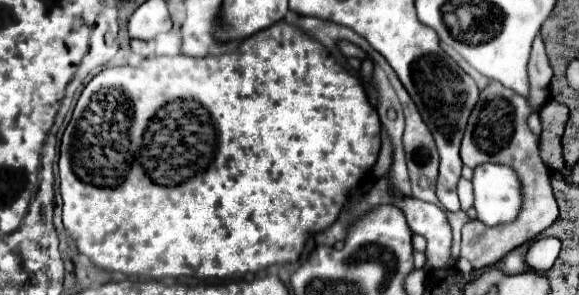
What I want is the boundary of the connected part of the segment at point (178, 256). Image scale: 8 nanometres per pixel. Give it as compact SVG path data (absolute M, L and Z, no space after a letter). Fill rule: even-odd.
M280 21L256 33L254 37L242 41L240 47L242 49L236 49L234 53L206 55L200 59L186 57L186 55L150 57L136 67L126 65L126 67L104 69L84 87L82 97L76 103L72 121L68 123L62 137L58 173L60 173L60 193L64 199L64 209L62 209L64 229L68 237L76 243L78 251L90 257L90 261L96 267L106 271L120 271L124 275L142 273L142 277L150 277L150 279L182 277L182 275L210 279L210 277L242 277L246 273L264 271L270 265L296 263L304 251L308 237L328 229L338 219L338 213L342 205L346 203L348 193L360 185L360 181L366 177L370 167L376 163L380 145L382 145L378 113L370 105L360 79L348 73L342 65L338 65L324 45L320 45L314 37L310 37L300 27ZM160 107L164 107L164 149L168 149L170 155L188 155L190 177L170 185L158 185L150 177L144 177L144 169L138 161L144 125L148 125L148 117L152 117L152 113L156 113L156 109Z

